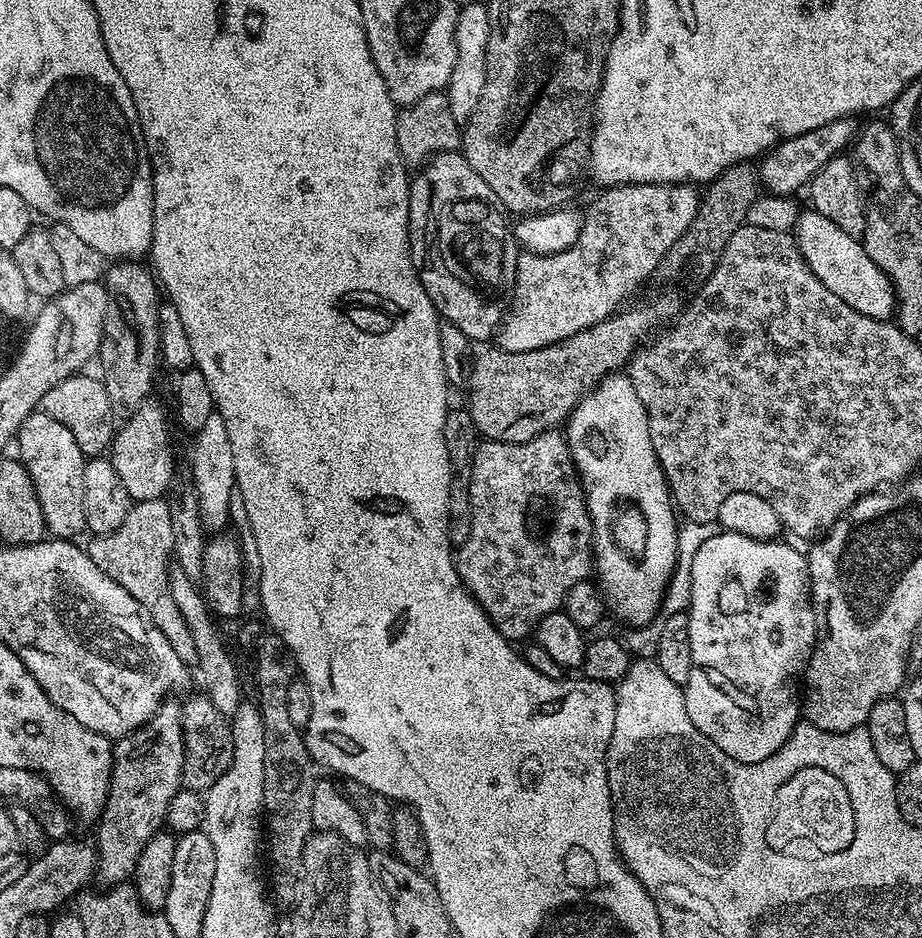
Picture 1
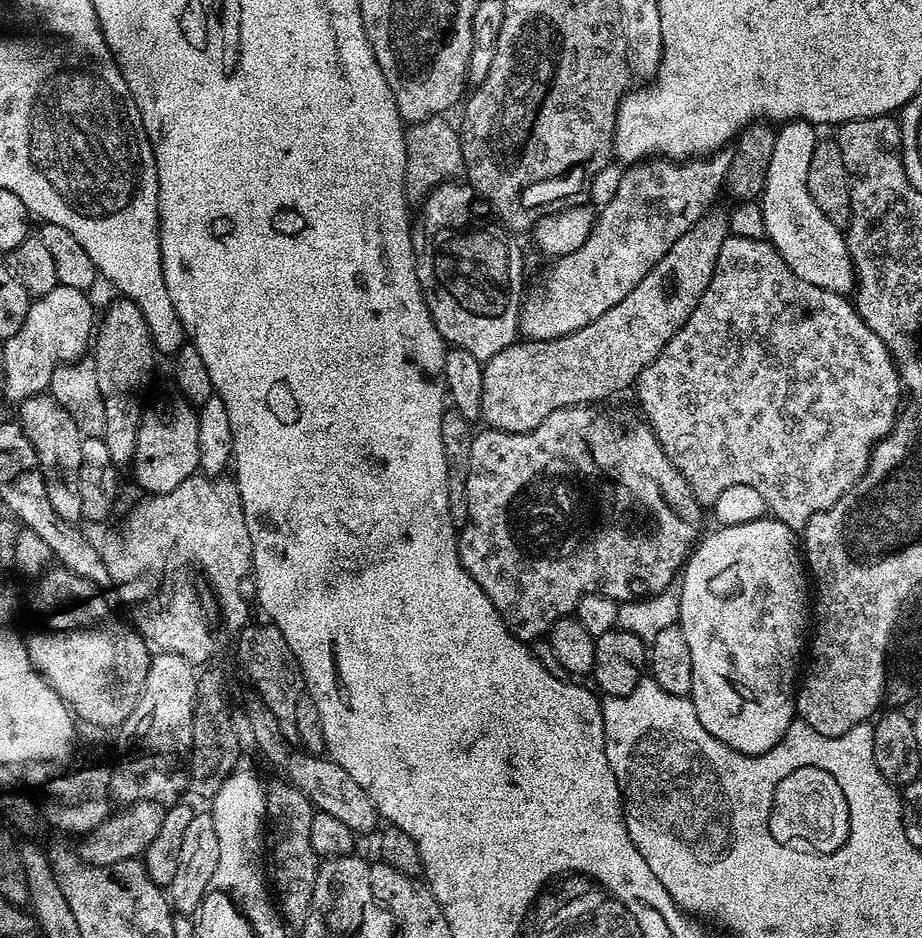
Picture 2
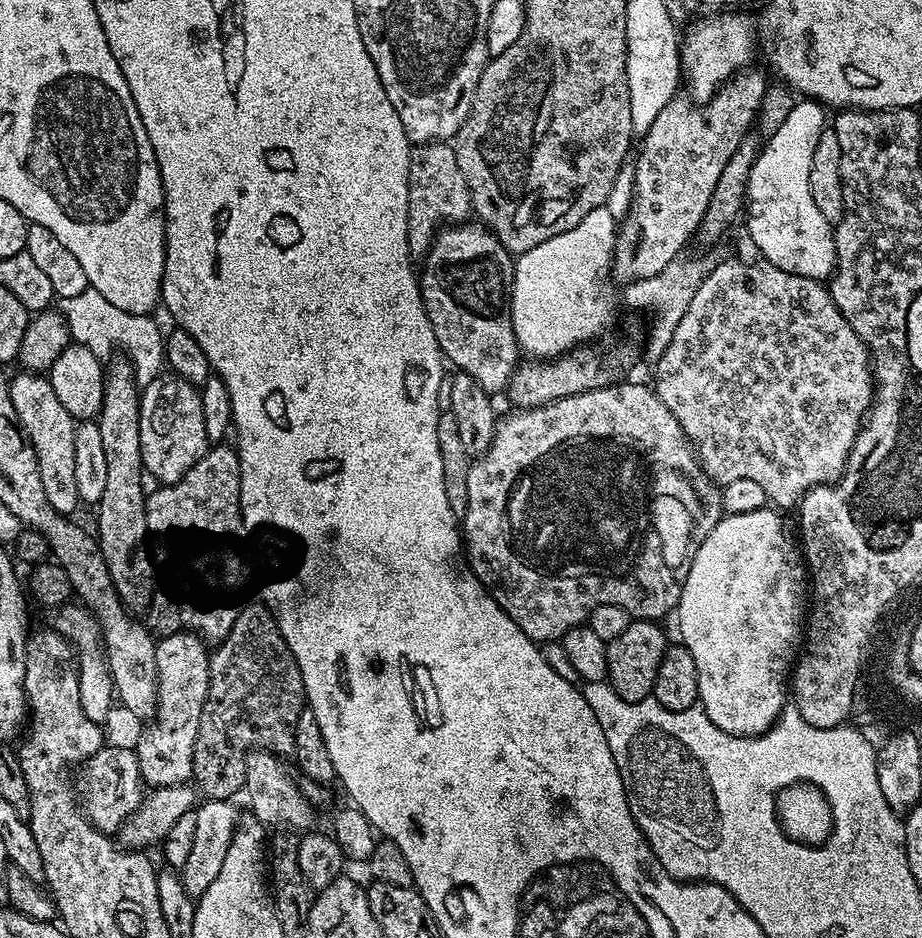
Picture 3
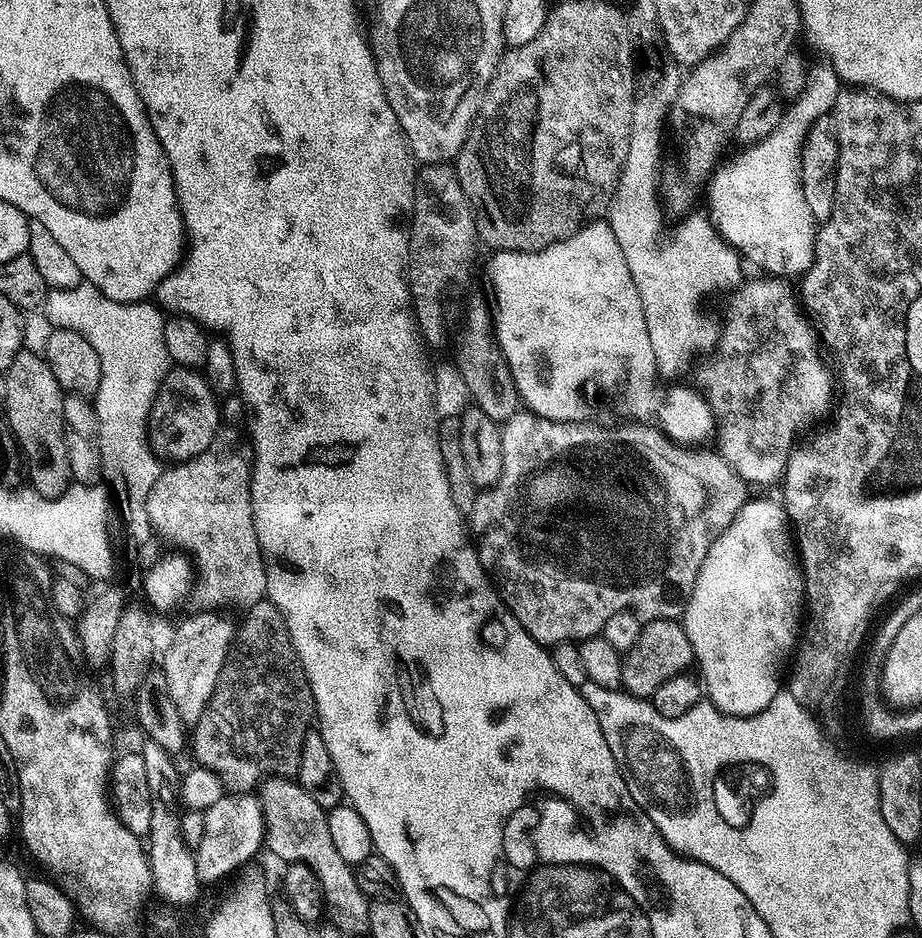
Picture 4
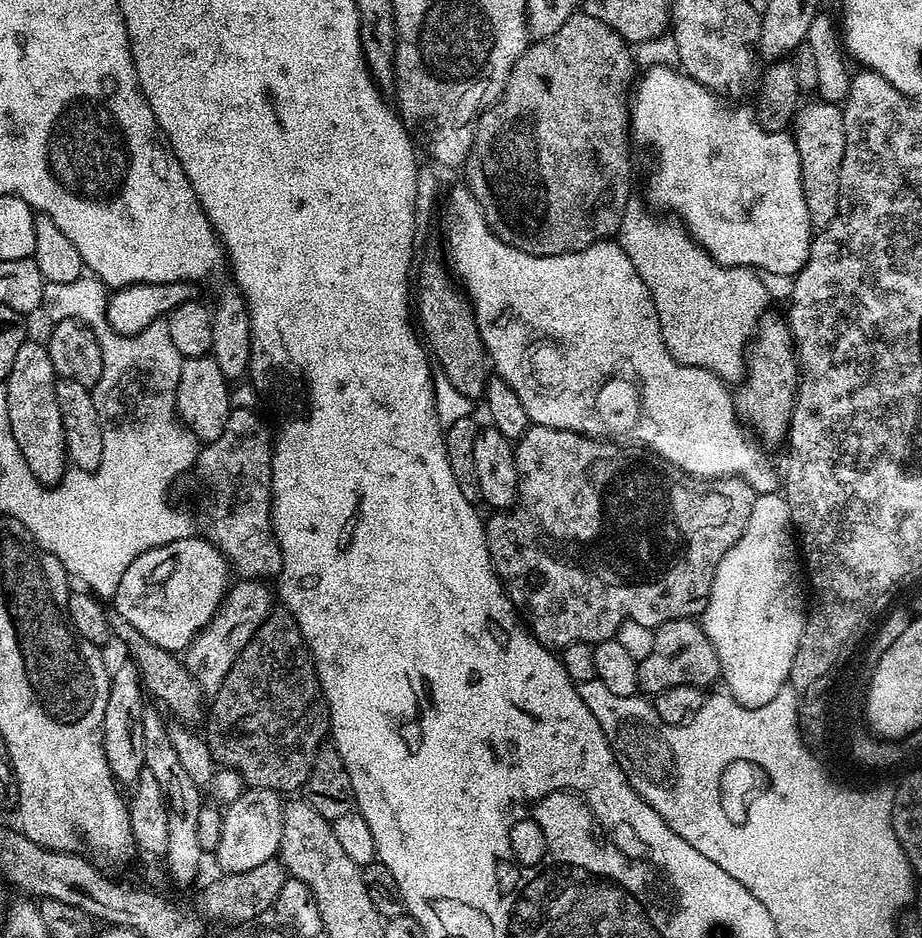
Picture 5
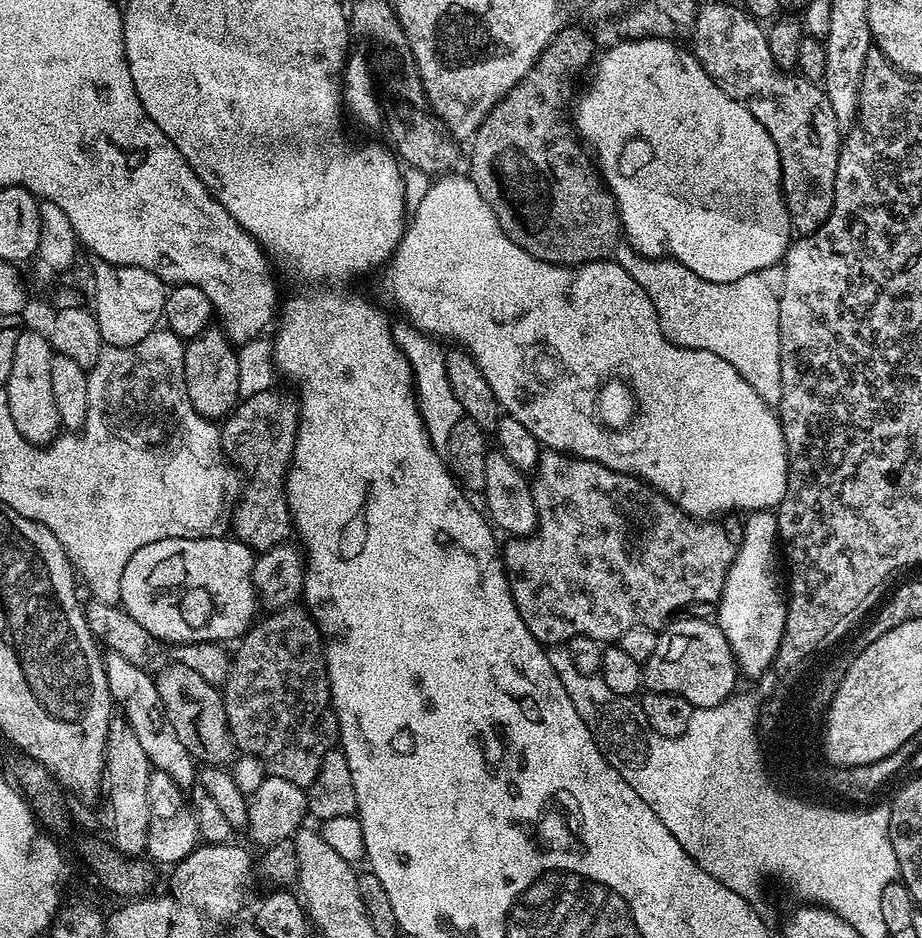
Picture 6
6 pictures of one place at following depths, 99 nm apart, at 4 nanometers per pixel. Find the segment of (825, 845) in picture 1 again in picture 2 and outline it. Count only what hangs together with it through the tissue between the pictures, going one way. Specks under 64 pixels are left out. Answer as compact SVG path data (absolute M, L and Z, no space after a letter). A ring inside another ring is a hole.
M803 771L789 774L774 790L774 802L770 814L770 834L792 846L805 836L812 840L806 844L807 851L830 854L844 846L848 837L848 807L846 797L833 780L821 779L820 789L812 780L804 781Z

